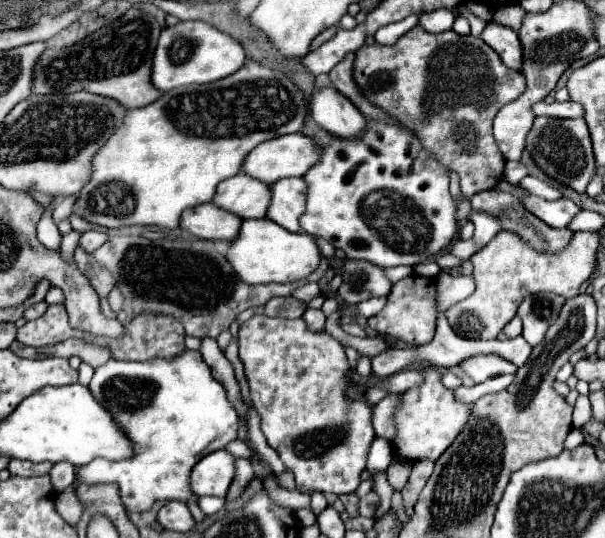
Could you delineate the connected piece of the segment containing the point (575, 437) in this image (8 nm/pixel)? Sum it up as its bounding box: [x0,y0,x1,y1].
[564,429,584,450]

